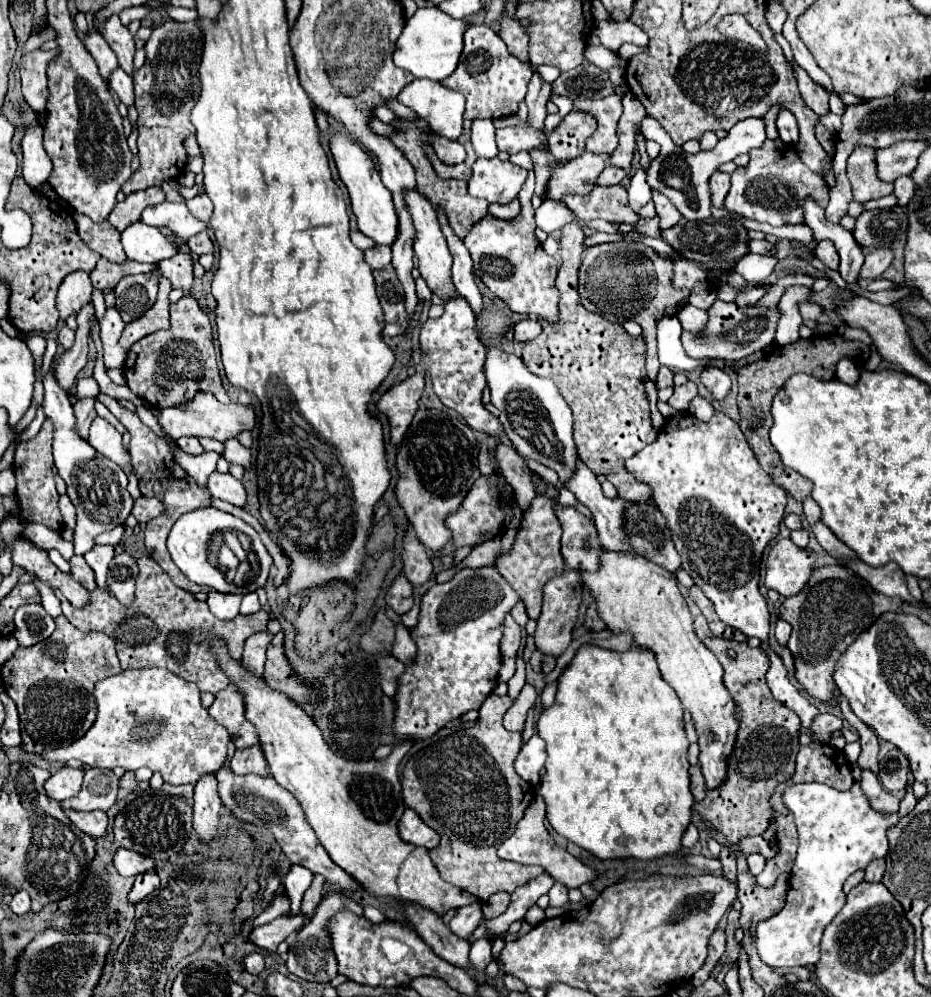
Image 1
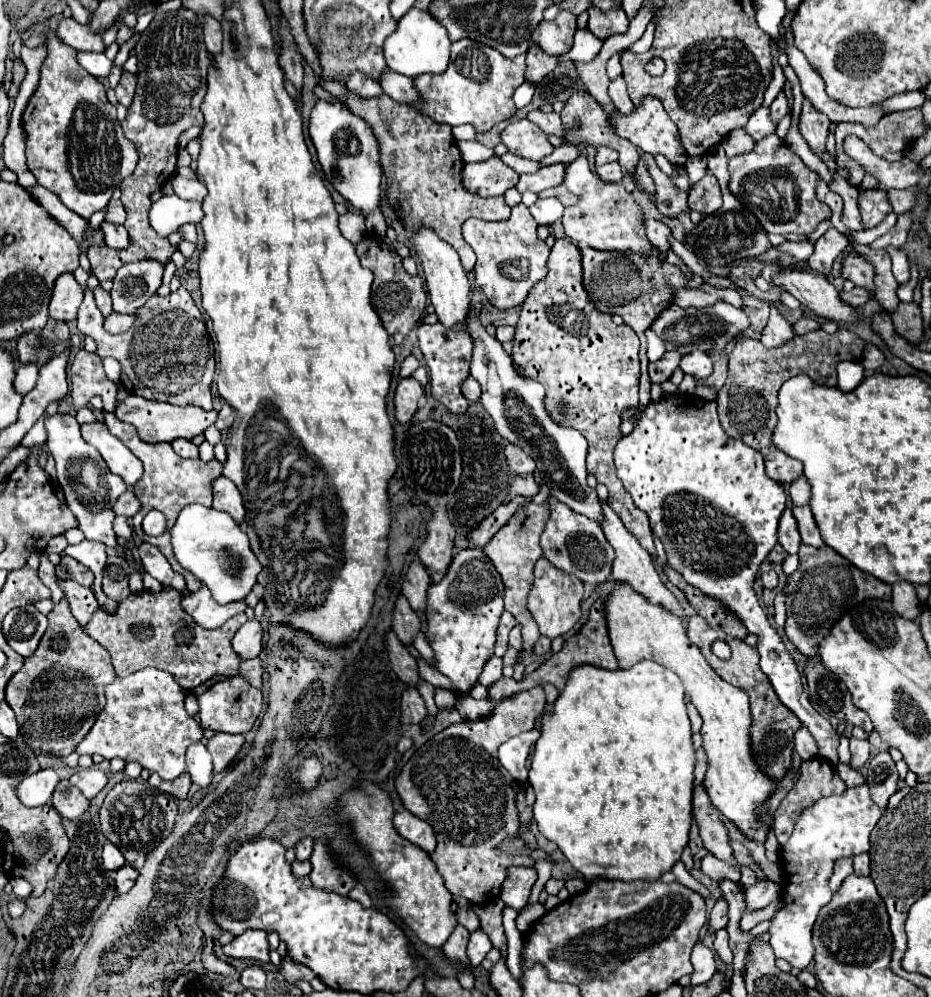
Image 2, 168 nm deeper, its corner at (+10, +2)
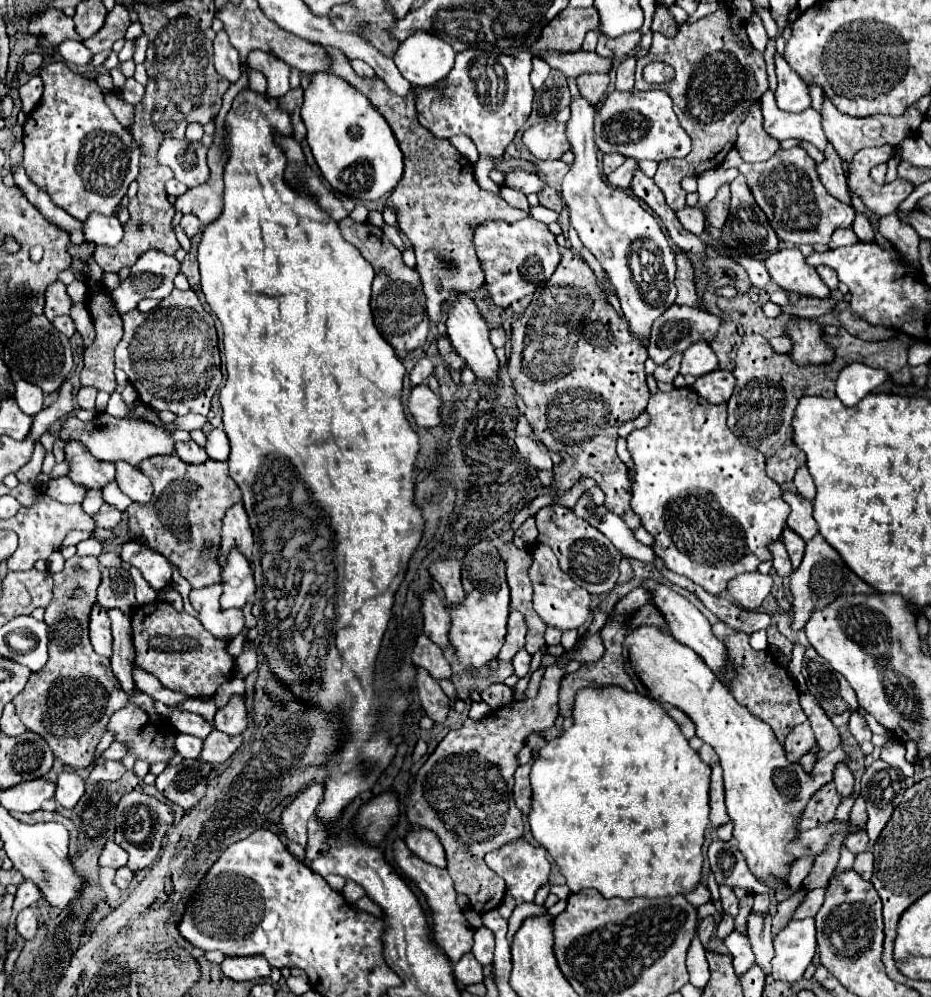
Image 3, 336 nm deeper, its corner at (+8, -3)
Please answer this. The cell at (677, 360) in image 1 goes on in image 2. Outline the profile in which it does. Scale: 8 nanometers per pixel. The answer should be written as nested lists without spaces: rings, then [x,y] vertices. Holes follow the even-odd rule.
[[[652,328],[646,330],[646,340],[648,340],[648,359],[650,362],[660,360],[666,354],[666,346],[664,342],[660,342],[660,338],[652,332]]]

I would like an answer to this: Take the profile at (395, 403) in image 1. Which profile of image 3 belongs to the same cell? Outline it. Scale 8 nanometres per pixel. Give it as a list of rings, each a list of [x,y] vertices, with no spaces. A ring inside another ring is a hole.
[[[418,385],[412,389],[408,399],[408,409],[414,415],[418,427],[438,427],[442,421],[444,403],[442,399],[430,391],[428,385]]]

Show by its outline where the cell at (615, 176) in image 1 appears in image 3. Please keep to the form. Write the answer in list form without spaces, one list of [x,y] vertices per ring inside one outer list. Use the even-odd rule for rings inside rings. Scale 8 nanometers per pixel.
[[[626,159],[622,167],[618,167],[616,171],[612,171],[608,175],[608,183],[616,189],[628,189],[630,183],[632,183],[632,177],[634,177],[634,171],[636,171],[638,163],[634,159]]]

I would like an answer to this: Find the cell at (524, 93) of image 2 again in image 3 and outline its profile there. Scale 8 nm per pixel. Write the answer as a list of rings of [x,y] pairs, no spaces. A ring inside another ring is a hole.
[[[538,57],[532,59],[532,65],[534,65],[534,69],[532,69],[530,79],[532,79],[532,85],[538,89],[538,87],[546,81],[546,77],[548,77],[548,73],[550,73],[550,65],[548,65],[546,61],[538,59]]]

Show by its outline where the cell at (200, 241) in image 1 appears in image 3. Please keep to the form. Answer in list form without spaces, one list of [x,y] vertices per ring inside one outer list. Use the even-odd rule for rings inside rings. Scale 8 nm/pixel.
[[[190,213],[182,217],[180,225],[182,225],[182,229],[186,231],[186,235],[188,235],[188,237],[194,237],[194,235],[200,231],[200,221],[196,219],[196,215],[190,215]]]

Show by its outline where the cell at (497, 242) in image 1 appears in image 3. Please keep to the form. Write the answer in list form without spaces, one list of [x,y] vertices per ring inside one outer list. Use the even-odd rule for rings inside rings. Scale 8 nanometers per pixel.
[[[526,217],[516,223],[486,221],[476,229],[476,253],[486,273],[486,289],[500,307],[534,295],[560,263],[560,251],[548,225]]]

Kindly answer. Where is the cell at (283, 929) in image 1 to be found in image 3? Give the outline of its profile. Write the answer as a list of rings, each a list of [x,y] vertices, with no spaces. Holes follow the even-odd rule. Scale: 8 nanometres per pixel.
[[[226,957],[222,963],[224,977],[232,981],[254,981],[270,977],[270,965],[262,957]]]

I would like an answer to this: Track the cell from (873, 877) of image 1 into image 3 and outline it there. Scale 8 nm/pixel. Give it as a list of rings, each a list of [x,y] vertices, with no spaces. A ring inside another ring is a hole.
[[[862,851],[860,855],[856,855],[854,869],[856,869],[856,873],[858,873],[862,879],[870,881],[872,871],[874,871],[874,855],[872,855],[872,852]]]

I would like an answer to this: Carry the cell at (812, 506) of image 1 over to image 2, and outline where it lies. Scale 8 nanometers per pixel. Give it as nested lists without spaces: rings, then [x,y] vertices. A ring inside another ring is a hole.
[[[802,476],[802,478],[798,478],[796,482],[794,482],[794,486],[790,486],[790,496],[792,496],[792,502],[798,506],[804,506],[804,504],[808,504],[810,502],[810,486],[808,486],[808,482],[806,482],[806,478]]]

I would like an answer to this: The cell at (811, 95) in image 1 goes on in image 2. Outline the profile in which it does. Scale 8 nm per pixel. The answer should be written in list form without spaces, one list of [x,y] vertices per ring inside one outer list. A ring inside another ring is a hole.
[[[810,102],[802,104],[802,114],[800,114],[802,122],[800,122],[800,132],[804,136],[804,140],[810,144],[812,152],[820,154],[826,150],[824,142],[826,142],[826,134],[828,134],[828,126],[830,120],[824,114],[818,114],[818,110],[814,110],[810,106]]]

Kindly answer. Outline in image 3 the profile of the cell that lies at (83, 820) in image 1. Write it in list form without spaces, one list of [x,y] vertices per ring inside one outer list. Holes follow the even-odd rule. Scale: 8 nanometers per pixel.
[[[62,771],[56,783],[56,801],[62,807],[74,807],[84,795],[84,779],[74,771]]]

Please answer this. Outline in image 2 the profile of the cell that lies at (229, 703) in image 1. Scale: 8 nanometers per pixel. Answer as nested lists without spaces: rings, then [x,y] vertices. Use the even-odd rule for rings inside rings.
[[[240,674],[220,680],[214,686],[210,686],[202,696],[198,696],[198,718],[204,730],[214,732],[226,732],[226,734],[246,734],[252,730],[260,710],[262,710],[262,692],[252,688],[246,678],[240,678]]]

